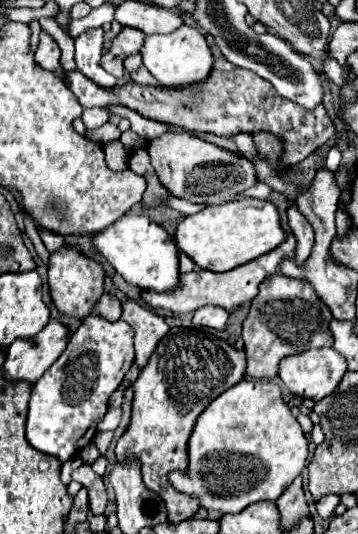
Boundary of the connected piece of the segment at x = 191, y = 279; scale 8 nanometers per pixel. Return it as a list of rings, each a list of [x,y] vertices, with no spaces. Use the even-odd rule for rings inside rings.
[[[288,233],[286,241],[282,245],[272,249],[272,253],[264,253],[264,257],[258,257],[256,261],[250,261],[248,265],[240,265],[240,267],[236,267],[232,271],[226,271],[226,273],[194,269],[194,271],[184,275],[184,289],[180,289],[180,293],[152,293],[152,291],[148,291],[142,297],[152,307],[164,307],[164,309],[170,309],[172,313],[178,313],[178,315],[194,313],[196,309],[206,307],[206,305],[222,307],[226,311],[236,311],[238,307],[250,303],[258,295],[260,283],[266,277],[276,275],[278,267],[284,259],[294,259],[294,251],[296,251],[296,237],[292,233]]]

